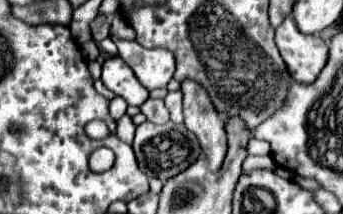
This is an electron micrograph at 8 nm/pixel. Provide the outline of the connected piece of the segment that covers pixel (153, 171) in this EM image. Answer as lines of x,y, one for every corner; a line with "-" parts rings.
142,122
140,126
136,126
136,138
134,138
132,148
136,152
136,160
142,172
150,178
156,176
162,182
186,170
200,156
198,138
184,124
174,124
174,122
168,122
162,126
152,124
152,122

